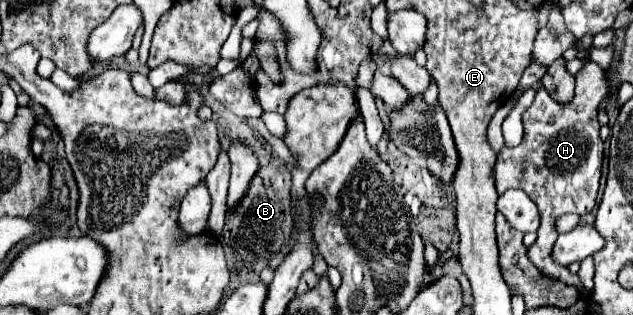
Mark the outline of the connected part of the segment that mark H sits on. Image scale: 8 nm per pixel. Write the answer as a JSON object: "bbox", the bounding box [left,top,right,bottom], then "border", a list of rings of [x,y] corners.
{"bbox":[495,62,609,296],"border":[[[588,62],[577,74],[589,75],[575,77],[574,97],[568,104],[557,104],[545,90],[537,92],[533,104],[523,114],[523,142],[517,148],[503,148],[497,156],[495,186],[499,194],[509,188],[521,188],[537,204],[541,226],[537,230],[535,244],[529,248],[529,258],[543,274],[577,286],[583,296],[585,290],[579,284],[579,276],[571,274],[569,268],[559,266],[551,258],[551,250],[558,238],[555,220],[567,212],[585,216],[597,202],[603,162],[597,106],[609,96],[609,82],[603,76],[603,68],[599,68],[594,62]]]}

